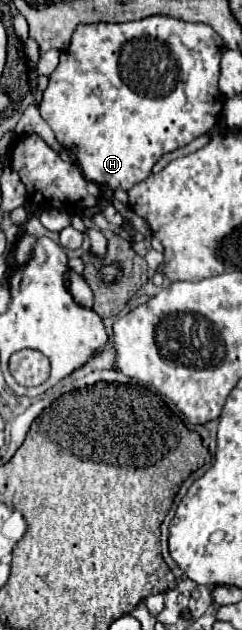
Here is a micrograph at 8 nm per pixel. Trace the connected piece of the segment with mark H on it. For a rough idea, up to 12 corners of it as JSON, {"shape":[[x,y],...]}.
{"shape":[[170,16],[78,24],[42,118],[130,190],[210,132],[222,38]]}

